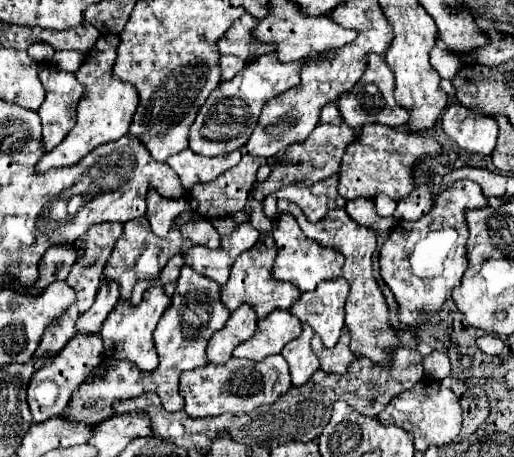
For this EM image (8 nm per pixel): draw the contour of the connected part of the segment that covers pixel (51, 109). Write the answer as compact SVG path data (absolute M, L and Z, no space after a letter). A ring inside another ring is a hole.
M49 62L39 68L39 78L47 90L47 96L37 114L41 116L45 128L43 140L47 148L53 150L75 126L77 104L85 96L85 88L83 84L79 84L75 74L59 70ZM47 128L49 128L49 142L47 142Z

